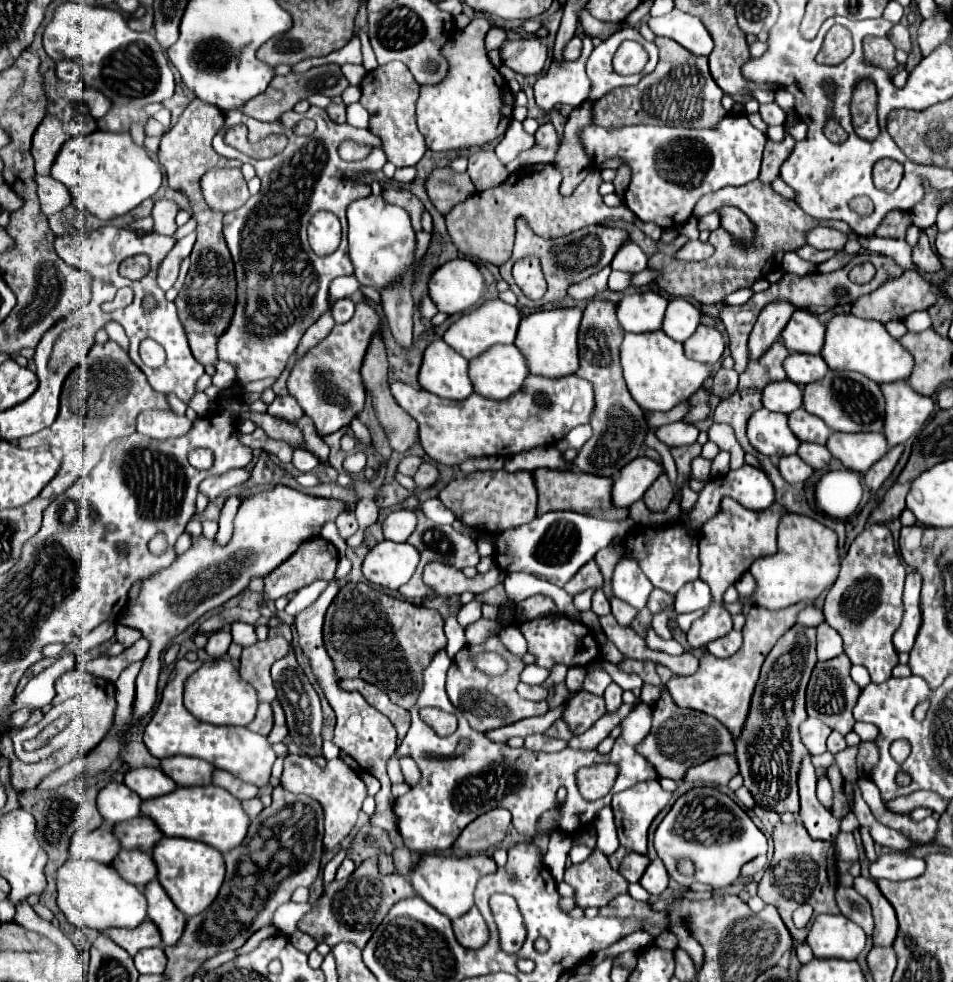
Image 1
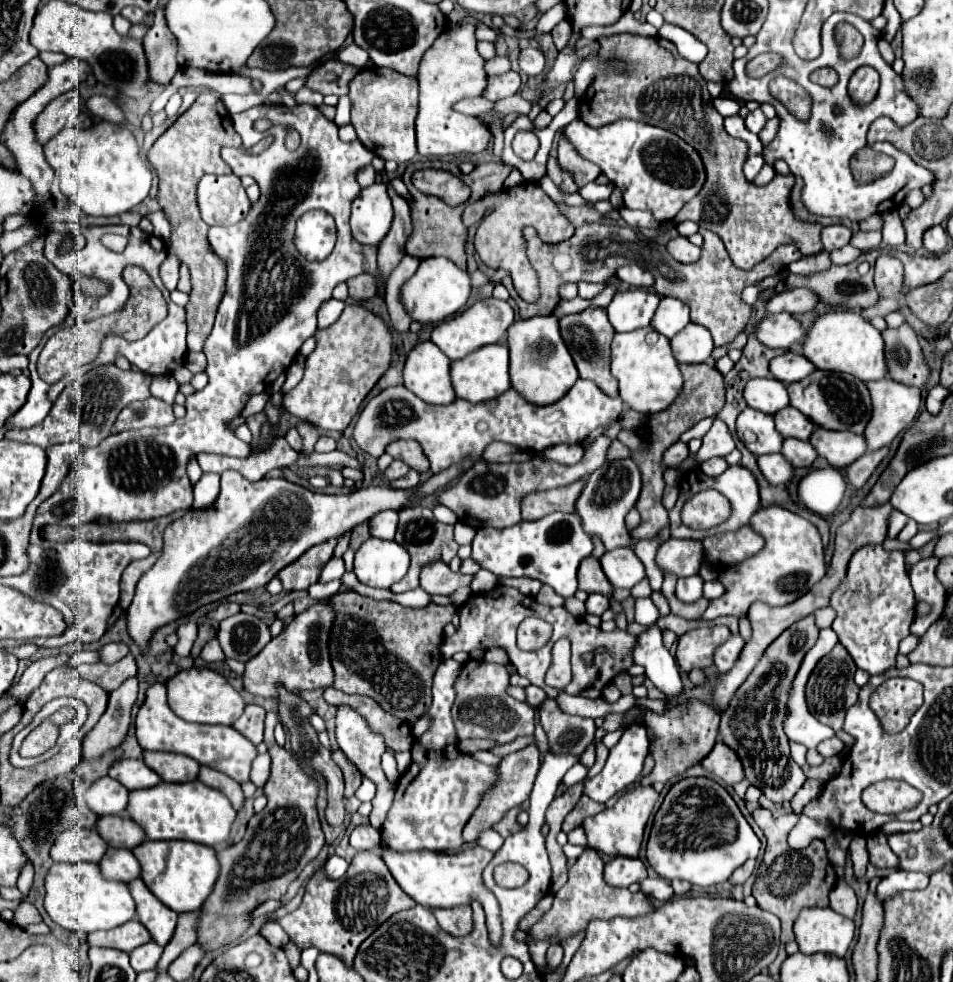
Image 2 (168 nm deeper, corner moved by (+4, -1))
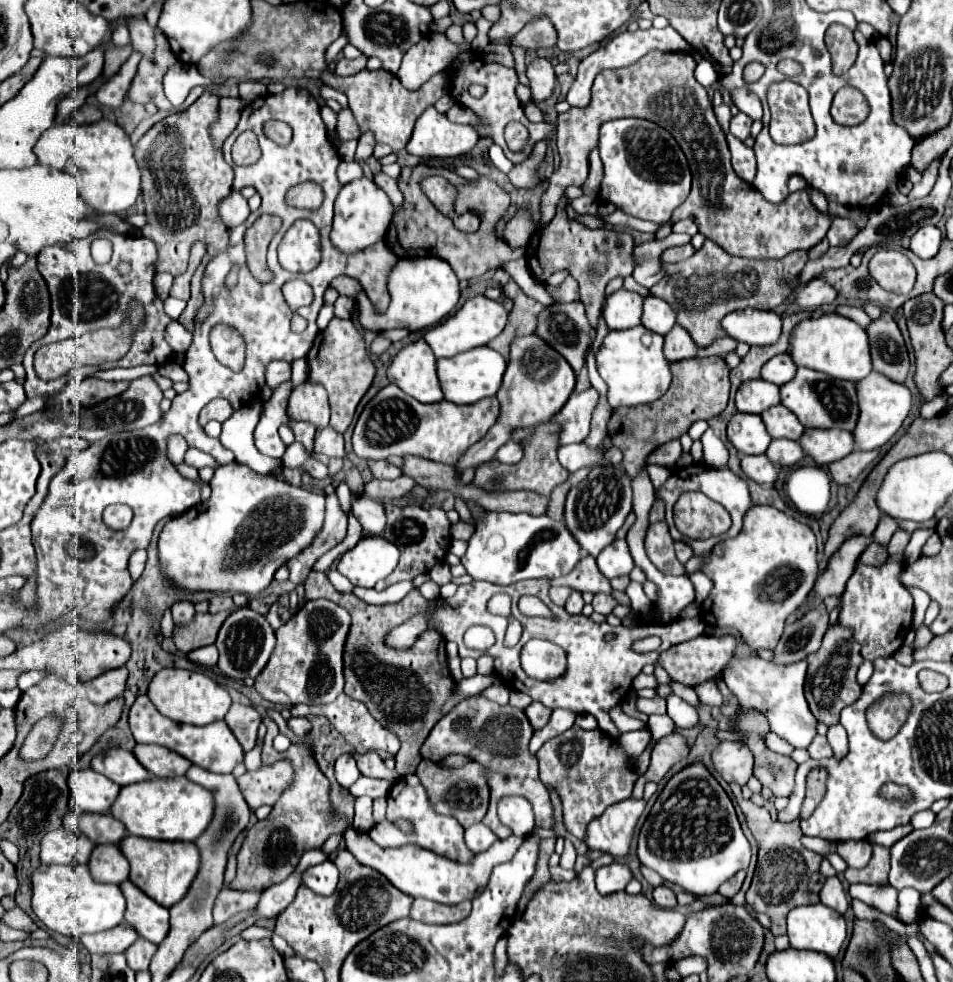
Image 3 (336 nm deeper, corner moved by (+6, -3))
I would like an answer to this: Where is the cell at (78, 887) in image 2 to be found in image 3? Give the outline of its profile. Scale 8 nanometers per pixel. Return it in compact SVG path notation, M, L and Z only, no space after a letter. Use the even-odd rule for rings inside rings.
M39 865L31 875L31 907L37 919L51 931L81 939L85 933L99 933L123 923L125 897L119 885L97 883L85 865Z

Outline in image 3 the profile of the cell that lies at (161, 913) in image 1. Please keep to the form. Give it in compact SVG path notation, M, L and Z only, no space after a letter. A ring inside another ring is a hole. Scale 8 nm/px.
M123 881L119 887L127 899L125 923L129 923L139 937L159 945L169 933L169 911L147 897L131 881Z

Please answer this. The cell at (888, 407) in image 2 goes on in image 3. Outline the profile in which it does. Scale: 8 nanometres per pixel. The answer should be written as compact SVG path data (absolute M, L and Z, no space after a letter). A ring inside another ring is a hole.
M871 371L869 377L855 383L855 389L859 397L859 421L853 429L855 447L861 451L883 447L897 433L897 429L903 425L905 417L909 415L911 393L905 385L895 383L877 371Z

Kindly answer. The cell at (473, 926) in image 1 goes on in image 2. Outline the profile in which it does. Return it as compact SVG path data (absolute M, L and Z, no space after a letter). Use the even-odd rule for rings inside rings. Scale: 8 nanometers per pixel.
M453 907L453 909L433 909L439 925L453 937L465 937L473 931L471 907Z

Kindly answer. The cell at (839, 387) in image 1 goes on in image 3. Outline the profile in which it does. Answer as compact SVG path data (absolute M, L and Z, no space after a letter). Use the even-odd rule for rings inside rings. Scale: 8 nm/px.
M799 367L797 375L789 383L779 387L779 395L781 395L781 403L797 415L803 427L821 427L821 429L839 427L845 431L855 429L859 417L859 405L857 405L855 385L851 381L839 381L825 373Z

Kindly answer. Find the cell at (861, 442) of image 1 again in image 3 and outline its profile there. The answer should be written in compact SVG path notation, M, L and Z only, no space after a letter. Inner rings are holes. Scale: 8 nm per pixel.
M805 429L799 445L807 455L815 459L819 467L839 461L855 449L853 435L841 429Z

